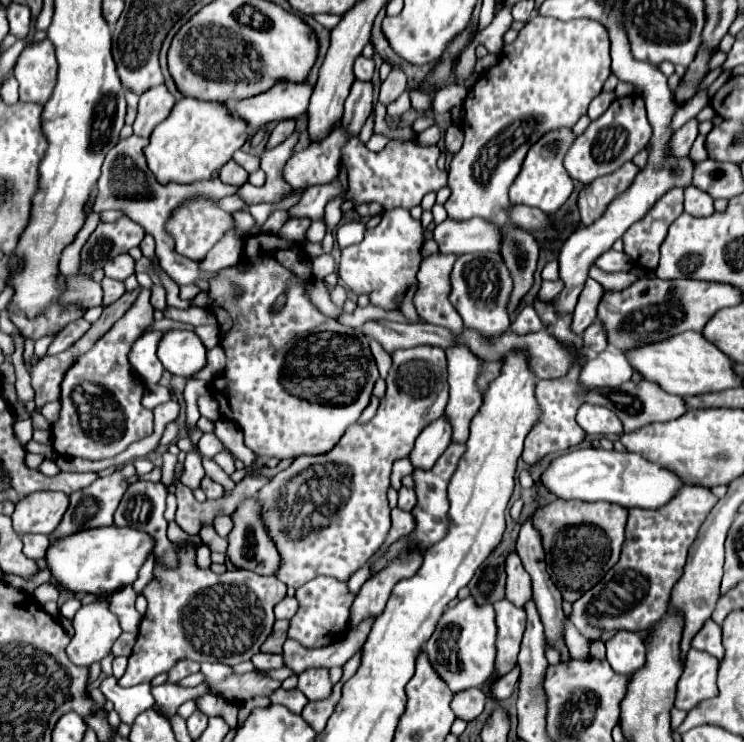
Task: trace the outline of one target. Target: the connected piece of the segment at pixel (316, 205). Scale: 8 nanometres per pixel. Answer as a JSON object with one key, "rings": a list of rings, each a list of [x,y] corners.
{"rings":[[[332,181],[328,185],[314,185],[308,187],[300,199],[298,205],[294,205],[288,213],[290,217],[310,217],[310,219],[322,219],[324,217],[324,205],[328,199],[342,193],[342,185],[338,181]]]}

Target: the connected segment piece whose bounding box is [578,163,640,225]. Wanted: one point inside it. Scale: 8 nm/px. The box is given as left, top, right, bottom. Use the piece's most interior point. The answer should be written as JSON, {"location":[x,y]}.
{"location":[594,200]}

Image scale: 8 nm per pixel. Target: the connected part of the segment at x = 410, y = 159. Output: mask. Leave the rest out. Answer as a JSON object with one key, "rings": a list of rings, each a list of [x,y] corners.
{"rings":[[[352,137],[342,153],[342,161],[348,169],[346,199],[352,199],[356,205],[376,201],[386,211],[396,207],[412,209],[412,205],[420,205],[426,193],[438,191],[446,185],[446,171],[440,171],[436,165],[438,157],[440,149],[434,145],[418,147],[416,141],[398,143],[394,139],[380,153],[372,153],[364,143],[360,143],[358,137]]]}

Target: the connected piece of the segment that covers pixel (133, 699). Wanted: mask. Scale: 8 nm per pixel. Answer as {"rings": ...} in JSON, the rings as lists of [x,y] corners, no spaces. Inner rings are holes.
{"rings":[[[106,677],[100,685],[100,691],[114,703],[116,713],[120,715],[122,723],[132,725],[134,719],[154,707],[154,697],[150,693],[150,685],[134,685],[134,687],[120,687],[116,677]]]}

